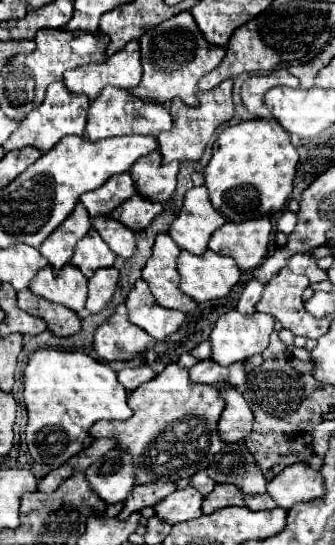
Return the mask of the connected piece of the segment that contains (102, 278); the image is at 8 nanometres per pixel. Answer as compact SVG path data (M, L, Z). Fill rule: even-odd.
M105 267L95 271L95 275L89 279L89 297L85 305L89 313L99 313L107 307L117 289L117 279L119 279L117 267Z

